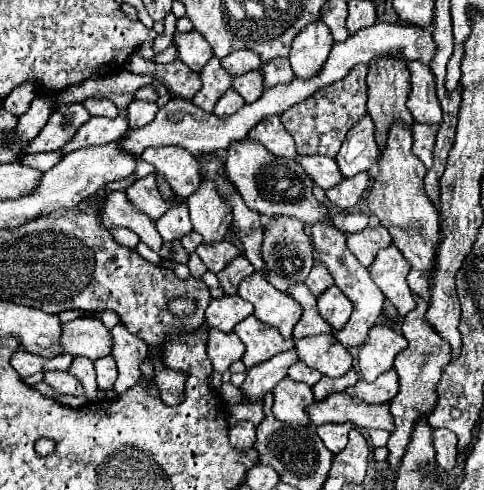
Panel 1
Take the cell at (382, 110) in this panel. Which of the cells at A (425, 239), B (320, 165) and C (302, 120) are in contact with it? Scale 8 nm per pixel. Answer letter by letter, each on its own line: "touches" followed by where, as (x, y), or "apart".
A: touches (390, 126)
B: apart
C: touches (367, 89)

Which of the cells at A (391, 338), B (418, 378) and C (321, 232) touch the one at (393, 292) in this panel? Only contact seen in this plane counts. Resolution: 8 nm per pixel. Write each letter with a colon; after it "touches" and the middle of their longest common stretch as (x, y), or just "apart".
A: apart
B: touches (411, 309)
C: touches (376, 285)

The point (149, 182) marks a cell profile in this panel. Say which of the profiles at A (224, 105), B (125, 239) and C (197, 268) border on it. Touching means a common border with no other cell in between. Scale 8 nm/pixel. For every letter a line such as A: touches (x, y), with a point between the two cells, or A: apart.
A: apart
B: apart
C: apart

